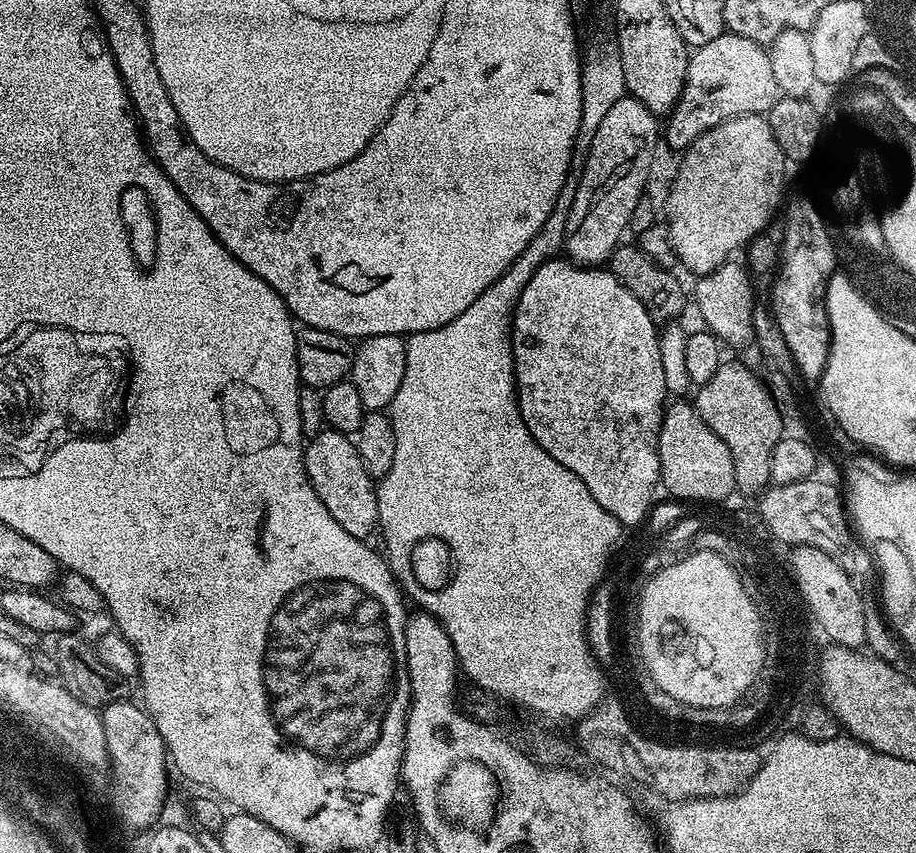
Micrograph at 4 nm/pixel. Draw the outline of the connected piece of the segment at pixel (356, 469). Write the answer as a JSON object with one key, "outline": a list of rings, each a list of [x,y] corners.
{"outline":[[[325,430],[311,437],[304,450],[304,469],[318,498],[322,498],[322,506],[330,510],[334,522],[338,522],[346,534],[368,538],[372,531],[377,531],[380,522],[377,485],[366,466],[362,466],[355,443],[345,433]]]}

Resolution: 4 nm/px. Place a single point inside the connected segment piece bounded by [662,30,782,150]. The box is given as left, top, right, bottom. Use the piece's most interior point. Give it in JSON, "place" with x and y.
{"place":[732,76]}

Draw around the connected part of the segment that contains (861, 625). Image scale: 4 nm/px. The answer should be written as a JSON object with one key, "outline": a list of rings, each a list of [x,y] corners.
{"outline":[[[802,545],[793,547],[792,563],[799,572],[801,588],[808,598],[808,602],[815,609],[820,623],[836,640],[845,644],[856,644],[860,637],[866,634],[865,607],[866,600],[860,597],[857,581],[851,580],[846,572],[834,562],[829,555],[824,554],[818,548]]]}

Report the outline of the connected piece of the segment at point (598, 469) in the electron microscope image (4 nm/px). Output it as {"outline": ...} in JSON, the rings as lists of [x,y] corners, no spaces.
{"outline":[[[557,258],[557,259],[555,259],[555,260],[548,260],[548,261],[547,261],[547,262],[546,262],[546,263],[545,263],[545,264],[543,264],[543,265],[542,265],[542,266],[538,266],[538,270],[534,270],[534,274],[533,274],[533,275],[532,275],[532,277],[531,277],[531,278],[530,278],[530,282],[526,282],[526,290],[522,290],[522,291],[521,291],[521,292],[520,292],[520,297],[518,297],[518,299],[516,299],[516,308],[515,308],[515,309],[514,309],[514,311],[513,311],[513,312],[512,312],[512,327],[511,327],[511,329],[510,329],[510,331],[511,331],[511,334],[512,334],[512,361],[513,361],[513,362],[514,362],[514,374],[515,374],[515,375],[516,375],[516,401],[517,401],[517,402],[518,402],[518,406],[519,406],[519,407],[520,407],[520,417],[521,417],[521,418],[522,418],[522,422],[526,422],[526,430],[530,430],[530,434],[531,434],[531,435],[532,435],[532,437],[533,437],[533,438],[534,438],[534,442],[538,442],[538,446],[542,446],[542,450],[546,450],[546,454],[550,454],[550,458],[554,458],[554,459],[556,459],[556,461],[558,461],[558,462],[562,462],[562,466],[566,466],[566,470],[570,470],[570,471],[571,471],[571,472],[573,472],[573,473],[574,473],[574,474],[578,474],[578,478],[582,478],[582,482],[586,482],[586,490],[590,490],[590,494],[591,494],[591,495],[592,495],[592,496],[593,496],[593,497],[594,497],[594,498],[598,498],[598,506],[602,506],[602,508],[606,508],[606,509],[608,509],[608,510],[611,510],[611,511],[612,511],[612,513],[613,513],[613,514],[615,514],[615,515],[616,515],[616,516],[620,516],[620,521],[622,521],[622,522],[636,522],[636,521],[638,521],[638,520],[640,520],[640,516],[644,516],[644,508],[648,508],[648,505],[649,505],[649,504],[651,504],[651,503],[653,503],[653,502],[654,502],[654,497],[655,497],[655,496],[656,496],[656,495],[654,495],[654,494],[655,494],[655,492],[656,492],[656,488],[657,488],[657,492],[658,492],[658,485],[659,485],[659,484],[660,484],[660,459],[659,459],[659,458],[658,458],[658,434],[659,434],[659,433],[660,433],[660,427],[661,427],[661,426],[662,426],[662,418],[663,418],[663,417],[664,417],[664,409],[665,409],[665,407],[666,407],[666,399],[665,399],[665,400],[664,400],[664,391],[666,391],[666,390],[667,390],[667,388],[668,388],[668,380],[667,380],[667,378],[666,378],[666,377],[664,377],[664,356],[663,356],[663,354],[662,354],[662,353],[660,353],[660,336],[659,336],[659,334],[658,334],[658,333],[656,333],[656,328],[658,328],[658,324],[657,324],[657,321],[655,321],[655,320],[653,320],[653,319],[652,319],[652,315],[650,315],[650,314],[649,314],[649,312],[648,312],[648,311],[647,311],[647,310],[646,310],[646,306],[642,306],[642,302],[638,302],[638,298],[634,298],[634,294],[630,294],[630,290],[626,290],[626,286],[622,286],[622,282],[618,282],[618,278],[614,278],[614,274],[613,274],[613,273],[612,273],[612,272],[611,272],[611,270],[605,270],[605,269],[604,269],[604,268],[603,268],[603,267],[600,267],[600,266],[595,266],[595,267],[585,267],[585,266],[581,266],[581,265],[579,265],[579,264],[577,264],[577,263],[573,263],[573,262],[572,262],[572,260],[570,260],[570,259],[568,259],[568,258]]]}

